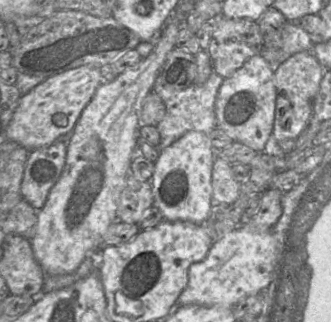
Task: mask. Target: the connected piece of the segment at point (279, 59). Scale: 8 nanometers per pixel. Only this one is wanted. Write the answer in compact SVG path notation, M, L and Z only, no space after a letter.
M287 21L282 29L281 49L270 51L263 46L261 54L275 72L285 60L302 51L313 51L312 40L300 23Z

